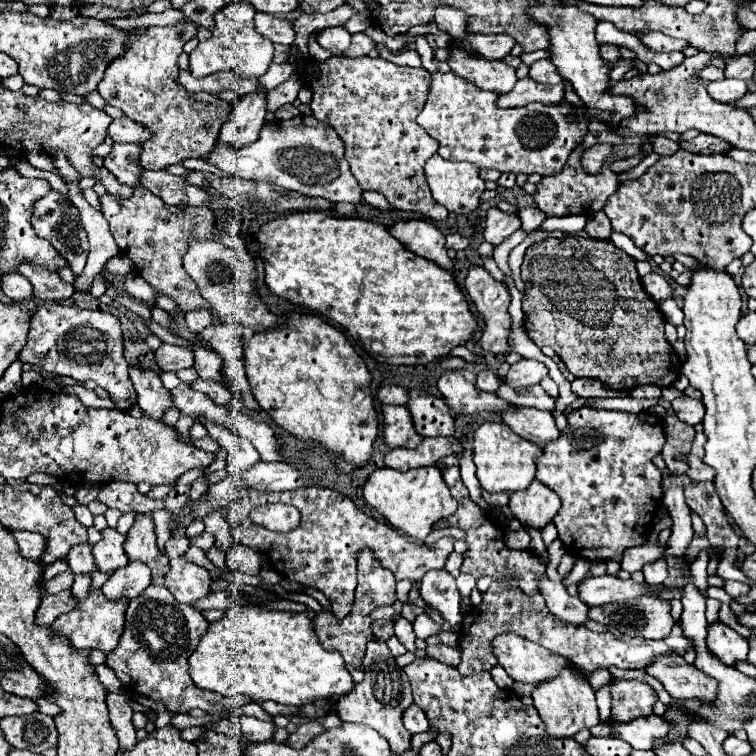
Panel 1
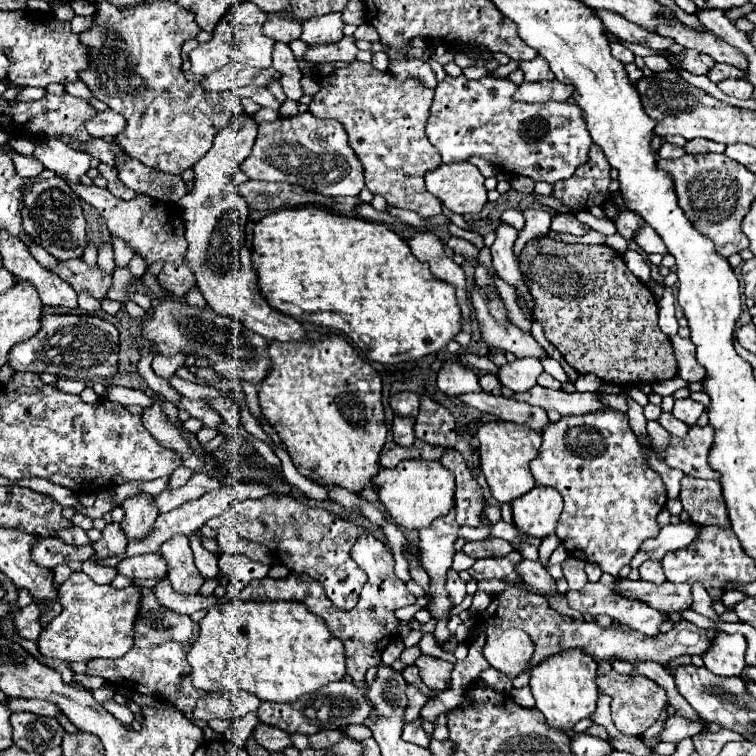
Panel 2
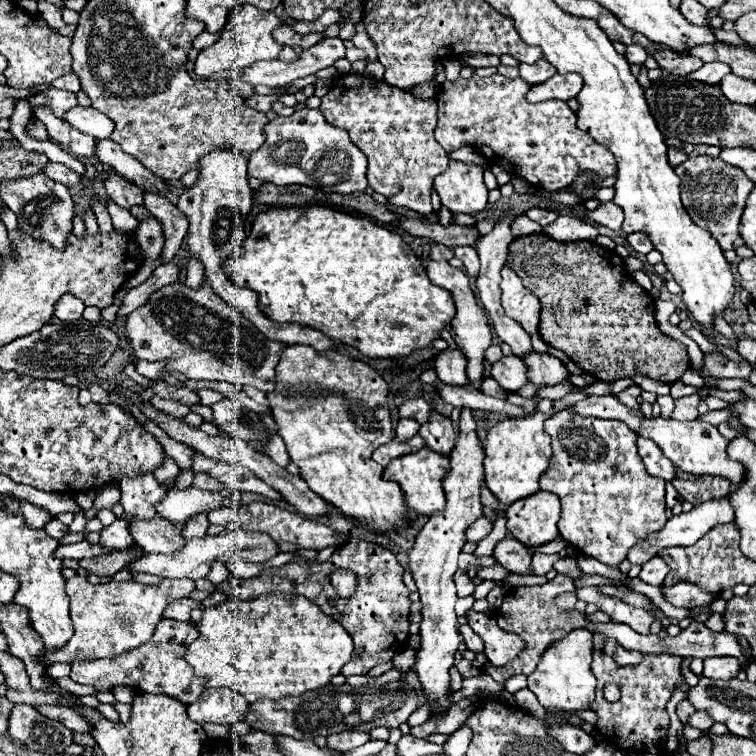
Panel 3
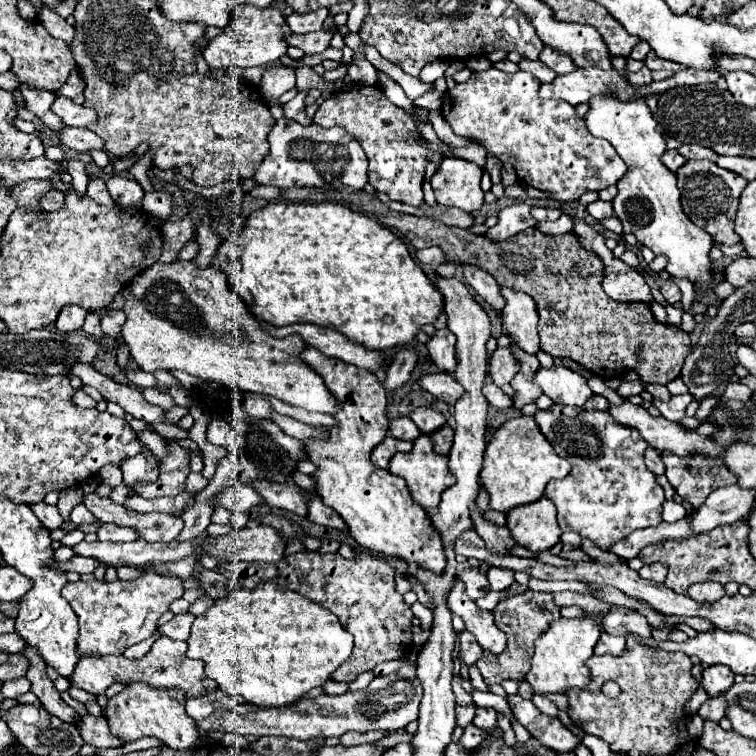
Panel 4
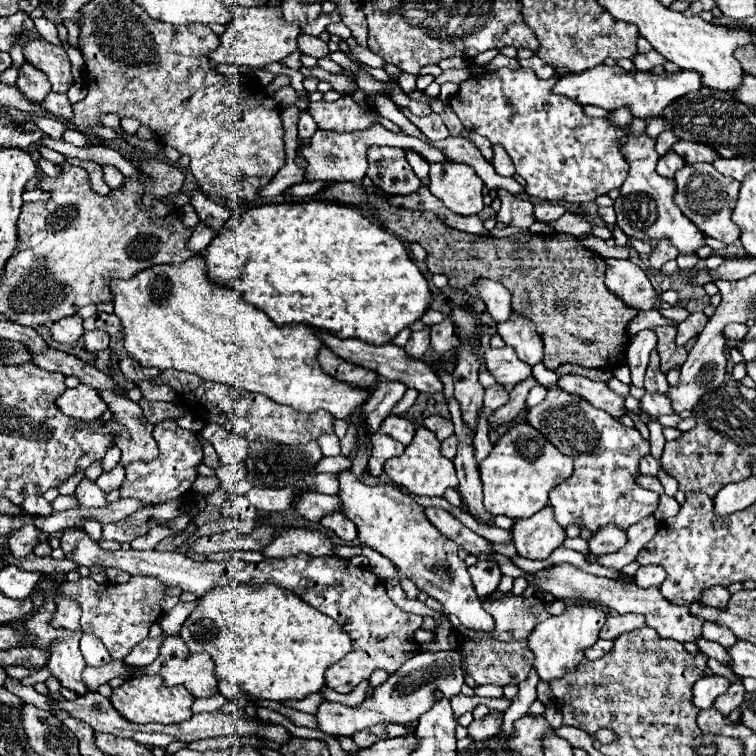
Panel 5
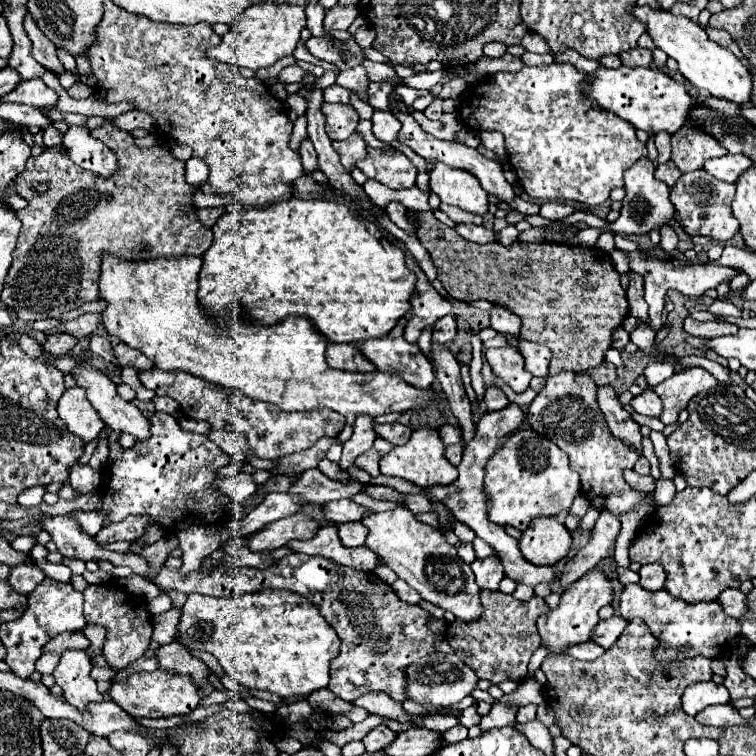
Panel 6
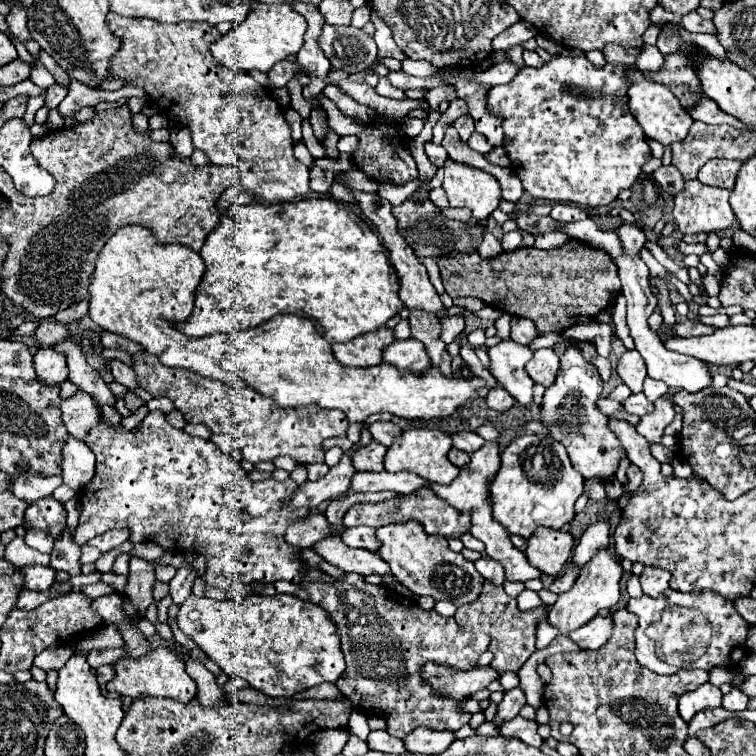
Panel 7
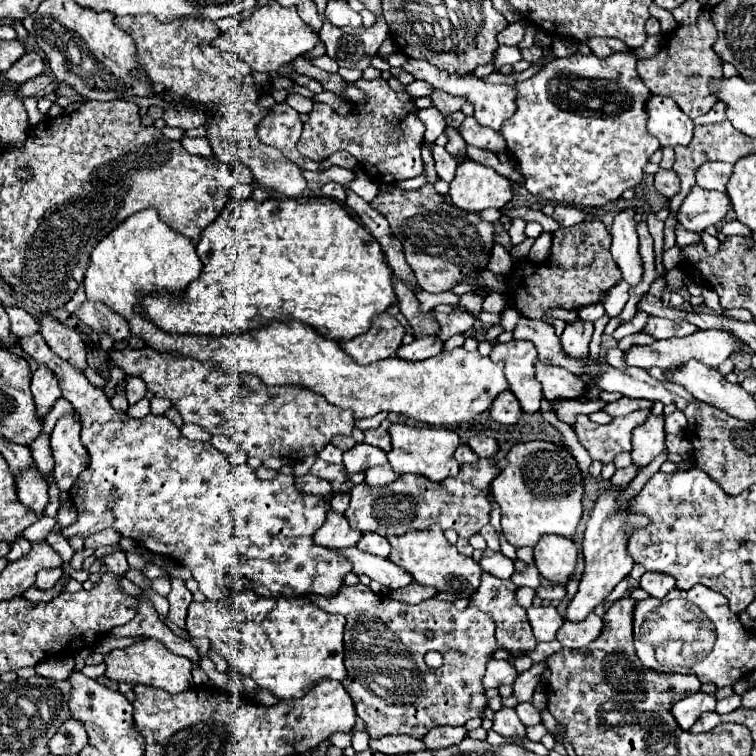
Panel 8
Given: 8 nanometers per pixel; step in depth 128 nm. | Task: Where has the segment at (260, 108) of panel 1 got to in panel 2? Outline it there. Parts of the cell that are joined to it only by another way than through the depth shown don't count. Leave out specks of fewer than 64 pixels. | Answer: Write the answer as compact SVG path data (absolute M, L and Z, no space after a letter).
M250 114L236 116L232 124L224 126L216 134L208 154L196 162L194 186L178 202L186 224L186 240L188 240L186 264L196 276L196 284L202 296L216 314L240 320L246 328L264 336L266 340L300 342L306 338L302 324L270 308L270 304L260 294L258 272L250 260L252 254L244 242L248 206L246 200L240 196L236 184L232 182L232 174L236 174L240 170L240 164L248 158L256 140L256 130L258 122L254 120L254 116Z

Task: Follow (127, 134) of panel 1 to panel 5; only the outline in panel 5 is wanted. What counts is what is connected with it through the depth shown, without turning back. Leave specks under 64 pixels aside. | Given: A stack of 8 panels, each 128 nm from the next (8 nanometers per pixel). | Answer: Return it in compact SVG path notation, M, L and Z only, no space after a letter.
M50 92L46 98L44 98L44 110L48 110L50 114L54 114L58 120L62 122L72 122L74 120L74 110L66 98L66 94L56 94L56 92Z

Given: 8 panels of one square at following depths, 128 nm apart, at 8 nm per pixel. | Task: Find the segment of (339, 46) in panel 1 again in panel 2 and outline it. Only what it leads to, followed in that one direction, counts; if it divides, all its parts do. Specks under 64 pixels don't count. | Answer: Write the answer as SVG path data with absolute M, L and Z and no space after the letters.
M324 14L318 18L312 18L302 24L302 40L308 46L316 44L334 44L336 40L344 38L344 22L340 14Z

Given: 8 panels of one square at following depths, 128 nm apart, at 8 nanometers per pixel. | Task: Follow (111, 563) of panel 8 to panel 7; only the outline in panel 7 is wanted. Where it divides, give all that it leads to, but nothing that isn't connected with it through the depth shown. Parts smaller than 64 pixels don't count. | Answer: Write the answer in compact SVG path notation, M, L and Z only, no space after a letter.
M128 553L118 556L113 564L112 572L116 572L118 575L127 575L129 573L130 559L131 557Z

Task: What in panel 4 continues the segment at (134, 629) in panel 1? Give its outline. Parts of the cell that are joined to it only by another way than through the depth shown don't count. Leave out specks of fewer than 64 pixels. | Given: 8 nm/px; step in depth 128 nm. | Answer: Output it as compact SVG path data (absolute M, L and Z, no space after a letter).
M160 636L150 652L140 658L140 660L130 660L126 656L100 656L100 658L80 658L80 662L76 664L72 676L70 676L70 684L76 688L82 688L86 692L92 694L104 694L104 690L108 686L112 686L114 682L120 684L134 684L134 682L146 682L154 688L178 688L184 690L186 698L198 698L204 694L214 692L218 686L214 680L210 680L204 672L204 662L200 660L192 660L186 656L186 642L182 640L172 640L168 636Z

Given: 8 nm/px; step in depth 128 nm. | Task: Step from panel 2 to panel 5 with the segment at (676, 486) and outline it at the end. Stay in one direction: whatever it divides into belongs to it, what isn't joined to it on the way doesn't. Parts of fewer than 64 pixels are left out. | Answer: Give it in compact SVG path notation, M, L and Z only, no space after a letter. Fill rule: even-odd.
M642 330L638 332L626 350L626 364L632 370L632 384L636 388L642 388L644 384L644 372L648 368L648 358L652 348L656 346L656 334L652 330ZM648 454L648 456L644 456L644 458L640 460L640 472L642 472L642 474L656 476L658 470L660 470L660 464L658 464L658 460L656 460L652 454Z

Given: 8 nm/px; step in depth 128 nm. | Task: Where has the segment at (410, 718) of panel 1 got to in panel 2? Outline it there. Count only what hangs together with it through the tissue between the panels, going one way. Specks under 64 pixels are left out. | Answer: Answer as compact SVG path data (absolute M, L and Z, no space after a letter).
M418 716L414 722L408 722L408 724L404 726L402 738L404 738L406 742L414 742L414 744L420 744L420 746L428 748L430 736L426 734L426 730L424 730L424 726L422 726L422 716Z

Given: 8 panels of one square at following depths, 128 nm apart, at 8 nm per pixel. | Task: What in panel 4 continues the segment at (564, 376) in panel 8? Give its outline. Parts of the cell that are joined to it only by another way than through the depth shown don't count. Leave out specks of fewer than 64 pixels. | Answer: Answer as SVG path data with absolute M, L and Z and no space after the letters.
M500 286L502 298L506 300L506 306L502 310L502 328L506 334L510 334L518 346L530 354L536 354L540 350L538 340L538 312L536 302L526 292L516 292L514 288Z

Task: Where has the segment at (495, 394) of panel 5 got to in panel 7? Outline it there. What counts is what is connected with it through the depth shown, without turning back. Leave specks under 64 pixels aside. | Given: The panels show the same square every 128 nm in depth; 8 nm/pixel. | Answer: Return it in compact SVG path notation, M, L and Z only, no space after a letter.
M494 388L486 396L486 404L488 404L488 408L492 408L496 412L506 412L508 408L512 408L516 404L516 400L504 388Z

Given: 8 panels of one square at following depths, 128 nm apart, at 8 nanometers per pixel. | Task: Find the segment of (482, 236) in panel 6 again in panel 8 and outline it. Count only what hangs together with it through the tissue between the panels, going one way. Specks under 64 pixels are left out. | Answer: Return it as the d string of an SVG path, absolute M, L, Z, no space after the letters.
M494 244L492 248L492 258L488 262L488 270L494 272L496 276L506 276L514 268L514 260L510 254L504 254L504 248L500 244Z

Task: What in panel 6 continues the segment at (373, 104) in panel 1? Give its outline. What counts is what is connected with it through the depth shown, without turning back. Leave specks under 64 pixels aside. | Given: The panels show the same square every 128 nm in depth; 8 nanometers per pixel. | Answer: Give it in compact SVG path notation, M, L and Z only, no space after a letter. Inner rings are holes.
M322 104L322 114L326 118L326 134L332 140L344 140L356 130L358 114L348 108L348 104ZM372 150L366 158L366 164L358 164L358 168L378 182L382 182L388 188L400 190L400 188L412 188L416 184L416 166L396 150L380 152Z

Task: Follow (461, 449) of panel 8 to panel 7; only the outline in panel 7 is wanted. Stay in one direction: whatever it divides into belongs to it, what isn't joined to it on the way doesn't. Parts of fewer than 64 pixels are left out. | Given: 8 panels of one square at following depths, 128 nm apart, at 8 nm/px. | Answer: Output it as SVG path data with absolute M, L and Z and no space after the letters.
M452 448L452 450L448 452L448 460L450 460L454 466L462 468L464 464L468 464L468 460L470 460L470 454L466 454L466 452L458 450L458 448Z

